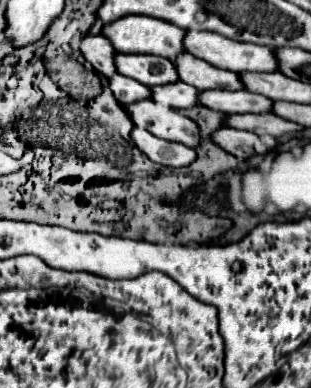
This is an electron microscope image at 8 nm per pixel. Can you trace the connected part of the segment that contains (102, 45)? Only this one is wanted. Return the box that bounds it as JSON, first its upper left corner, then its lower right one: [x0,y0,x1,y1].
[80,34,118,78]

